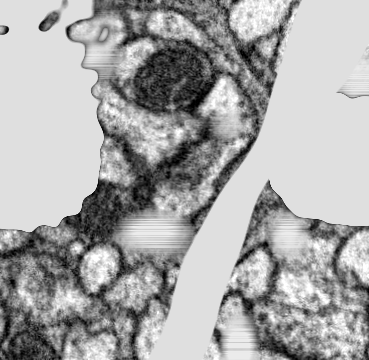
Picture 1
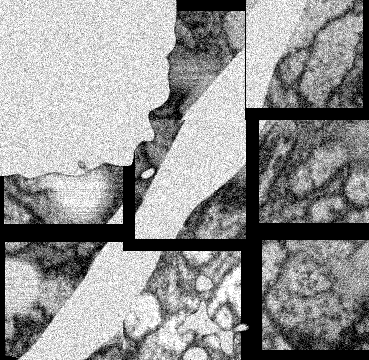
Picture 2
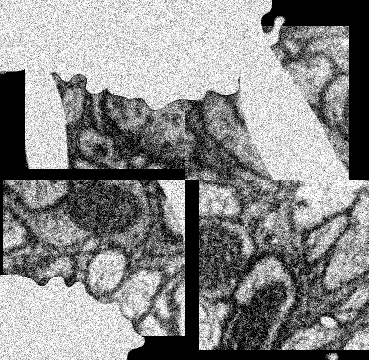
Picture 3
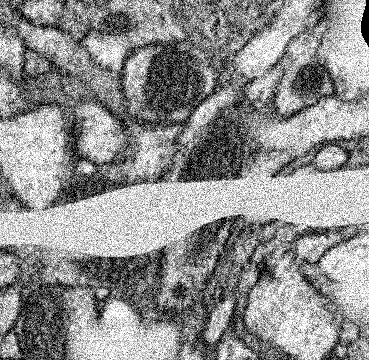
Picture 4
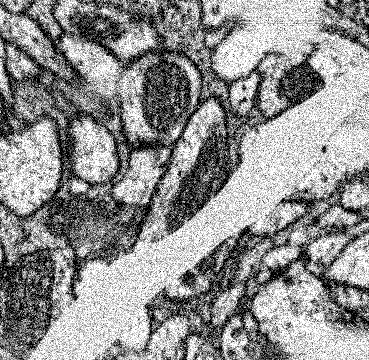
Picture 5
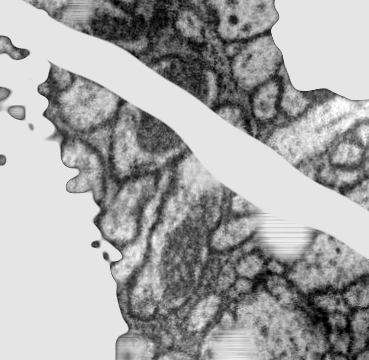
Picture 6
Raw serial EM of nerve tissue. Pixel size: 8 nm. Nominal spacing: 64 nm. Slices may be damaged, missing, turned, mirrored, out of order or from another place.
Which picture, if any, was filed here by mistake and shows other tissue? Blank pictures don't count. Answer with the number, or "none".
none

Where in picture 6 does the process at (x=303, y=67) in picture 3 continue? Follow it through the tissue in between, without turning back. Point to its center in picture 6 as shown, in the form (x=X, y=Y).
(x=88, y=105)

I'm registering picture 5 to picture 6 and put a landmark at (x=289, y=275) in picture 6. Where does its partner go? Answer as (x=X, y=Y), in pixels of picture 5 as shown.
(x=318, y=275)

